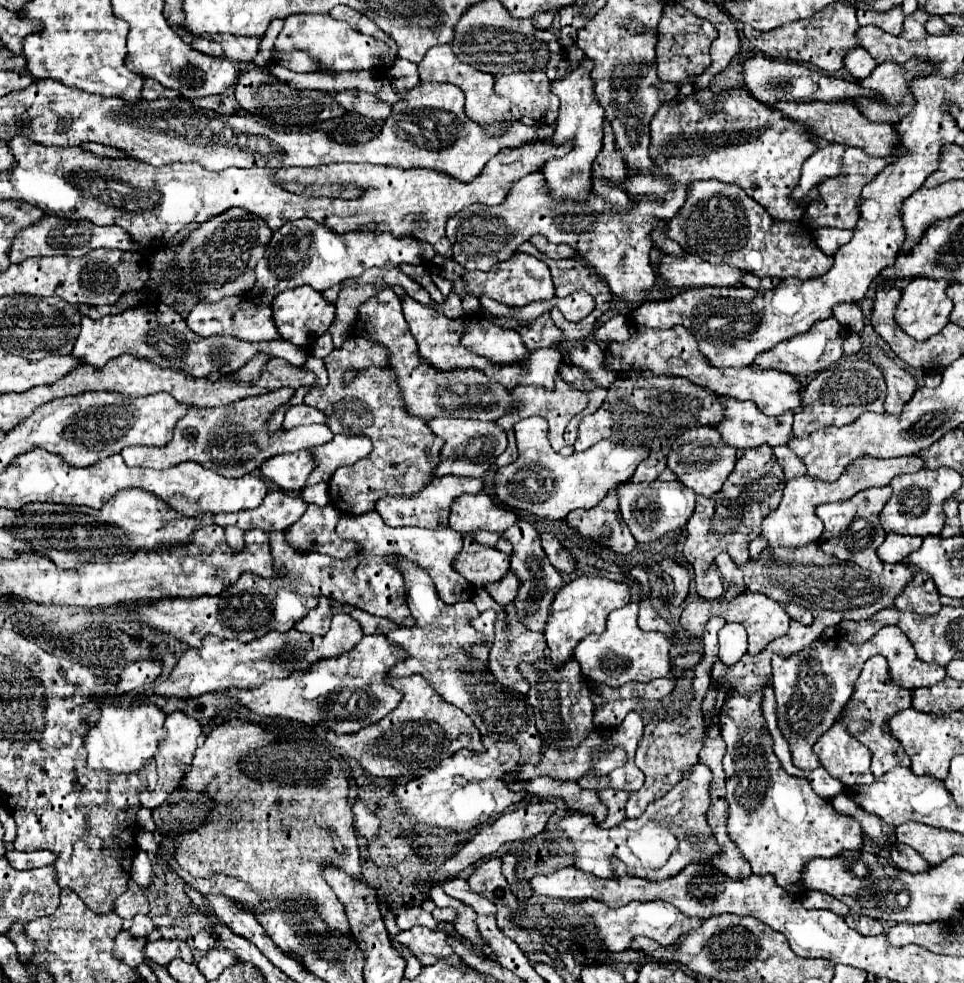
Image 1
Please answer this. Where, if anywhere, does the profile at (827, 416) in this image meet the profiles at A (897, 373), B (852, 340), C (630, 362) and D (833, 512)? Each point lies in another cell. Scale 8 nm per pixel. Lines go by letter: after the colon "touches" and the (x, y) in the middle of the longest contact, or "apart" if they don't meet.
A: touches (883, 379)
B: touches (851, 354)
C: touches (800, 399)
D: apart

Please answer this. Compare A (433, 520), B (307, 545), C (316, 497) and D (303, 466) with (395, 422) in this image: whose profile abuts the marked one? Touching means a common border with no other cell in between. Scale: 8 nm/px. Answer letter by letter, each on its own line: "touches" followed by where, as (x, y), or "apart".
A: touches (401, 495)
B: touches (336, 507)
C: touches (328, 492)
D: apart

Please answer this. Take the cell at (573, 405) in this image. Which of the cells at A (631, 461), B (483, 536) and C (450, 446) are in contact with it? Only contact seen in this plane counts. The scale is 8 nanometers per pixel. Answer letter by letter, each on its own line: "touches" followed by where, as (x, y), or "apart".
A: touches (547, 439)
B: apart
C: touches (506, 438)

